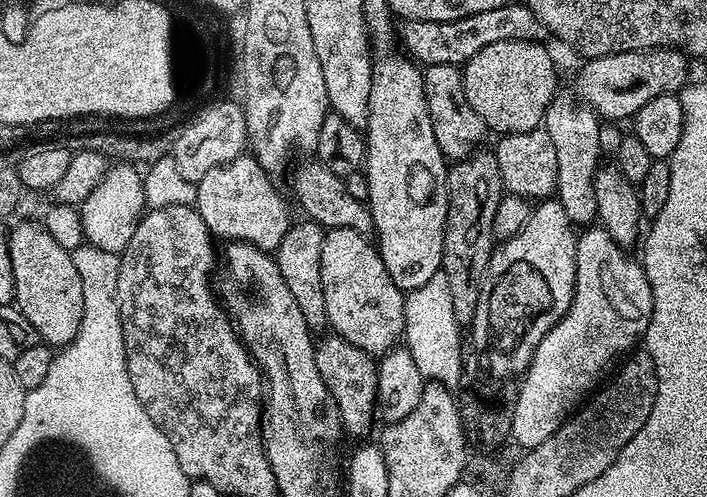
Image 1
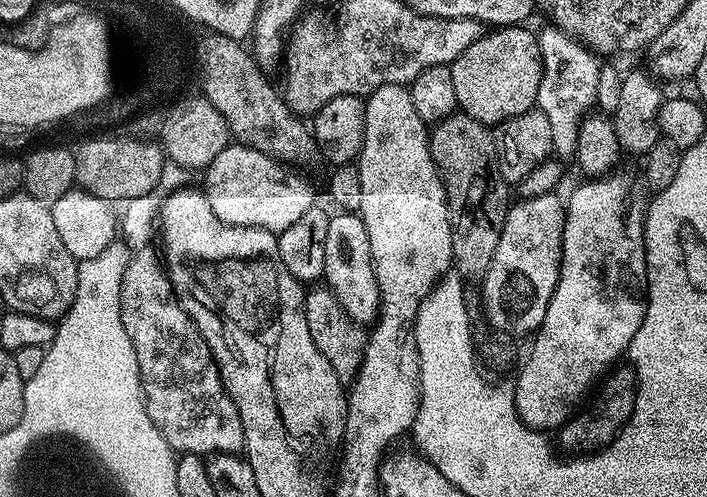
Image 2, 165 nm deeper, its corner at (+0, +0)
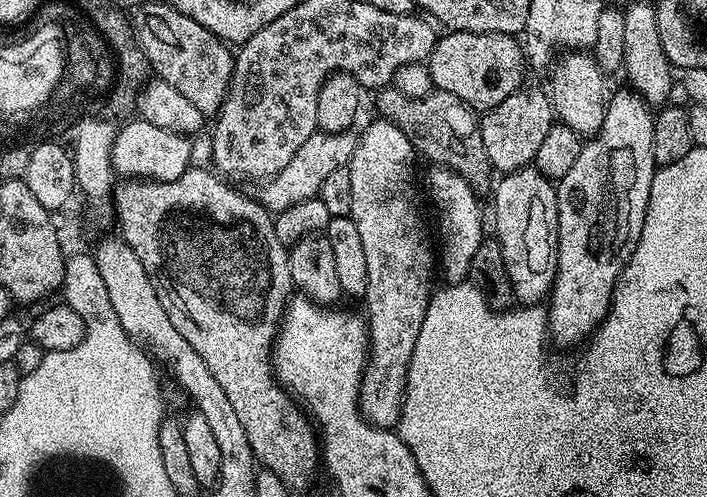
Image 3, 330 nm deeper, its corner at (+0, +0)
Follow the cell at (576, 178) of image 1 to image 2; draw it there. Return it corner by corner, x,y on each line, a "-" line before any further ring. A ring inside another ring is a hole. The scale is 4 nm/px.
558,27
539,29
536,41
542,54
542,82
538,82
536,108
550,118
553,153
571,157
578,146
578,126
596,104
596,87
602,64
597,53
587,44

